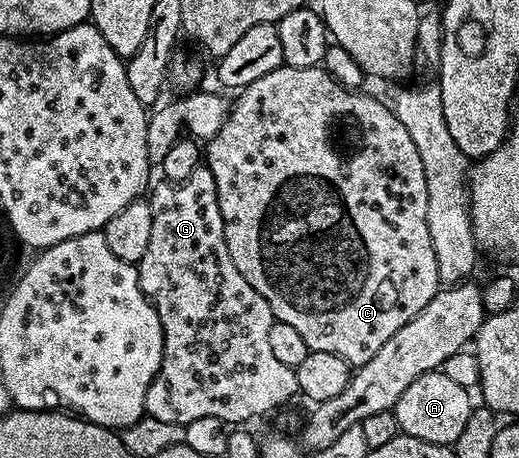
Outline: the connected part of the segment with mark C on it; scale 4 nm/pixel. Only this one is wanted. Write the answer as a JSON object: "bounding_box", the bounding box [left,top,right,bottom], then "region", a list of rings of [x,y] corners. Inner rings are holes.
{"bounding_box":[203,64,442,368],"region":[[[282,64],[267,72],[267,76],[259,76],[259,80],[251,80],[251,84],[240,87],[238,94],[241,95],[232,99],[223,128],[219,128],[214,138],[208,139],[203,150],[204,165],[208,166],[211,176],[215,176],[227,252],[243,280],[267,300],[276,321],[291,324],[291,328],[299,331],[310,350],[335,352],[335,356],[343,356],[353,368],[367,364],[367,360],[371,360],[371,356],[375,356],[375,352],[379,352],[379,348],[383,348],[403,324],[423,312],[442,285],[431,242],[431,228],[427,226],[427,175],[423,172],[423,159],[415,149],[415,140],[411,140],[407,128],[399,124],[397,115],[386,103],[384,106],[369,94],[357,93],[361,92],[339,85],[321,66],[295,68]]]}

